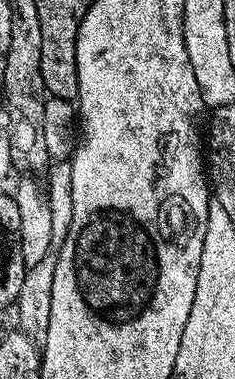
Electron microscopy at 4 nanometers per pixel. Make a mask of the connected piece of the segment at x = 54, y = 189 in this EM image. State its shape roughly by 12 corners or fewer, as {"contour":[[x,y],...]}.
{"contour":[[49,167],[52,244],[29,267],[16,303],[24,333],[46,341],[52,276],[72,224],[72,168]]}

